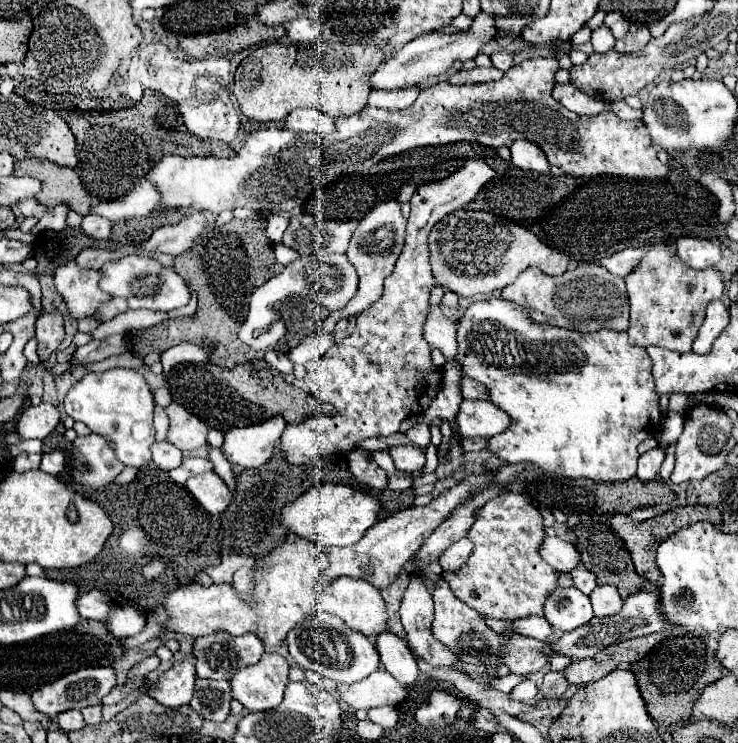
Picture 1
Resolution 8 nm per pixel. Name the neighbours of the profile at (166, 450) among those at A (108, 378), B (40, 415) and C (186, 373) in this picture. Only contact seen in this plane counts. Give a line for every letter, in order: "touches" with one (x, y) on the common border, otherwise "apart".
A: touches (151, 452)
B: apart
C: apart

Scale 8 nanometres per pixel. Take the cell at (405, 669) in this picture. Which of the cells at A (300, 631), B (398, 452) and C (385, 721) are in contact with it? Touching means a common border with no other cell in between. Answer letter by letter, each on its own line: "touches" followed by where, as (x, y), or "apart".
A: touches (378, 652)
B: apart
C: apart

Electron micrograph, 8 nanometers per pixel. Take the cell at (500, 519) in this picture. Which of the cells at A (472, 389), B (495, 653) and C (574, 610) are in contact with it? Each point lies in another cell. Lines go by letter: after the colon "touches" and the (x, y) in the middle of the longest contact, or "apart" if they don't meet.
A: apart
B: touches (460, 599)
C: touches (546, 599)

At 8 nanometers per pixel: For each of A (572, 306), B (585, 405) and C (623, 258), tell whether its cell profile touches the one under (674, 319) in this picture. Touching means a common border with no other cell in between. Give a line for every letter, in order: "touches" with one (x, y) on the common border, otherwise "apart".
A: touches (628, 302)
B: touches (631, 342)
C: touches (639, 264)

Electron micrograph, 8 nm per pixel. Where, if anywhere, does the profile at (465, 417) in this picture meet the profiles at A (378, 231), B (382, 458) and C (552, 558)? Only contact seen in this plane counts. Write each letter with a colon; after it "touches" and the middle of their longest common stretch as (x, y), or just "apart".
A: apart
B: apart
C: apart

